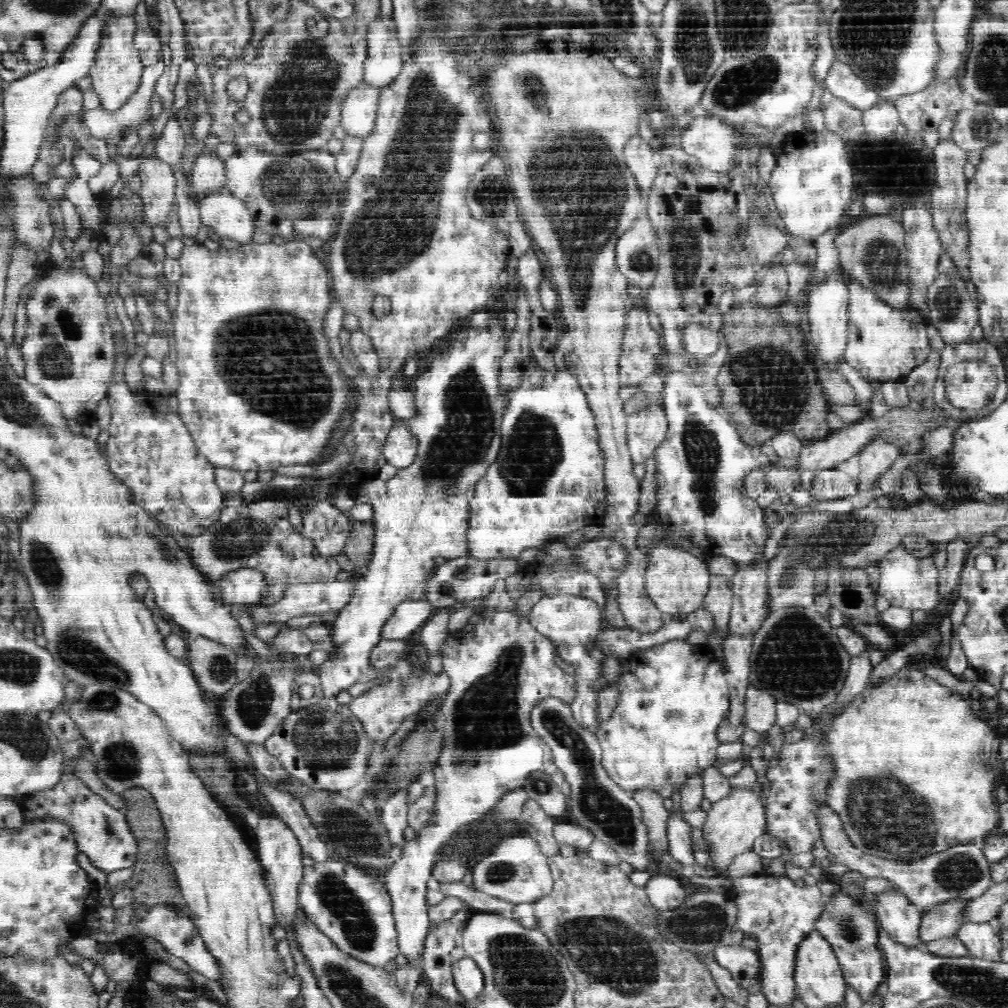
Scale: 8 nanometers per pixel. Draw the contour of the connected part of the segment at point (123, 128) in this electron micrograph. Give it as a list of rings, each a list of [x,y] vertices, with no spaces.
[[[162,61],[144,68],[140,86],[130,98],[127,100],[127,108],[123,110],[118,110],[114,112],[108,112],[100,107],[96,109],[86,109],[84,111],[82,121],[86,126],[91,130],[91,133],[99,139],[102,139],[103,142],[107,144],[115,144],[117,147],[122,144],[125,140],[130,138],[134,139],[137,130],[140,130],[141,126],[144,124],[150,124],[152,122],[152,113],[148,111],[151,105],[152,94],[155,92],[155,85],[158,81],[158,78],[164,73],[166,65]]]

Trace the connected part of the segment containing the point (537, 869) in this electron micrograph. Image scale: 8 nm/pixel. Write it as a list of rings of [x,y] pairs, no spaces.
[[[519,834],[502,839],[494,851],[470,869],[471,884],[474,889],[509,900],[514,904],[534,904],[539,898],[548,894],[554,885],[548,858],[540,853],[537,842],[526,834]]]

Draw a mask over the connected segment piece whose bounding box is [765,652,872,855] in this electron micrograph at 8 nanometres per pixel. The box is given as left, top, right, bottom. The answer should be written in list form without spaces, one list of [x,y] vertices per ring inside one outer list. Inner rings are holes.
[[[868,652],[853,658],[848,674],[836,698],[826,704],[820,714],[813,719],[812,726],[805,728],[804,736],[798,740],[784,742],[780,750],[778,764],[766,772],[768,789],[766,791],[766,826],[765,832],[776,837],[792,854],[810,853],[818,842],[823,841],[823,824],[819,817],[820,809],[826,805],[825,798],[831,780],[836,776],[836,763],[832,749],[828,744],[829,730],[834,721],[862,695],[868,687],[872,664]]]

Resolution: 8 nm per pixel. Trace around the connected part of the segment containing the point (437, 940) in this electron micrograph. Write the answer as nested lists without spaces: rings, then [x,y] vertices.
[[[460,909],[452,918],[445,920],[425,938],[424,980],[429,988],[448,999],[451,1004],[471,1005],[460,993],[452,970],[450,952],[459,944],[460,936],[468,920],[470,910]]]

